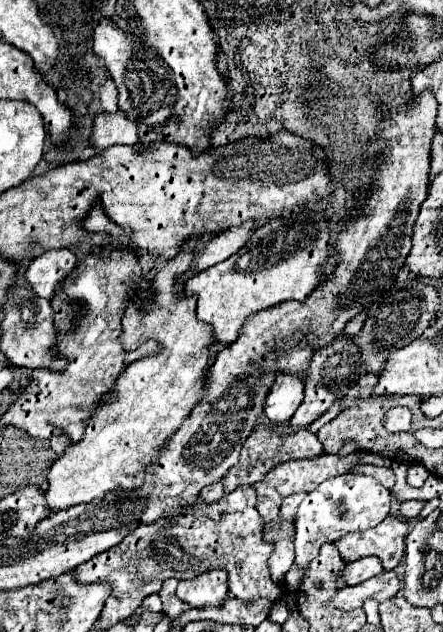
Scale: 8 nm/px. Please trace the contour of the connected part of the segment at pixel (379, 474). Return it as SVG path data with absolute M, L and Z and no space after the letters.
M362 465L352 469L352 473L364 474L374 477L378 483L382 483L384 487L391 489L395 484L395 475L390 467L374 467L374 465Z

